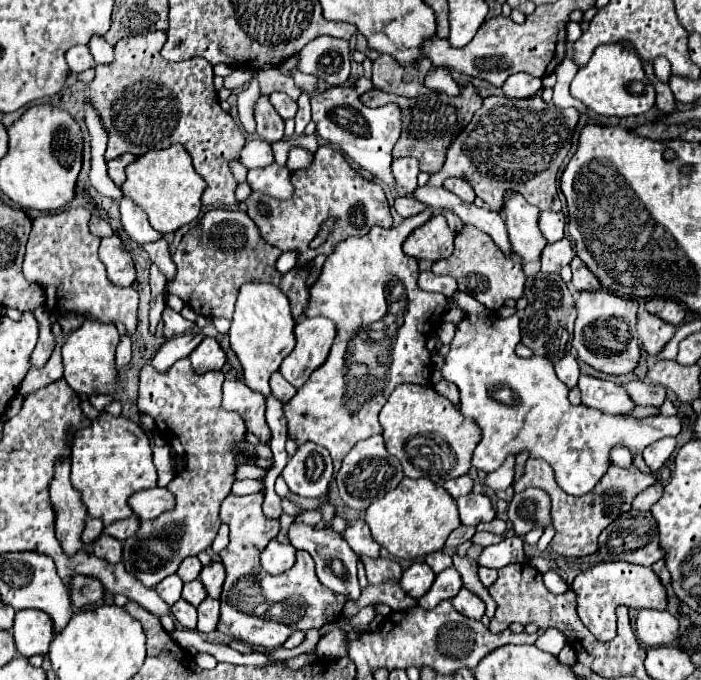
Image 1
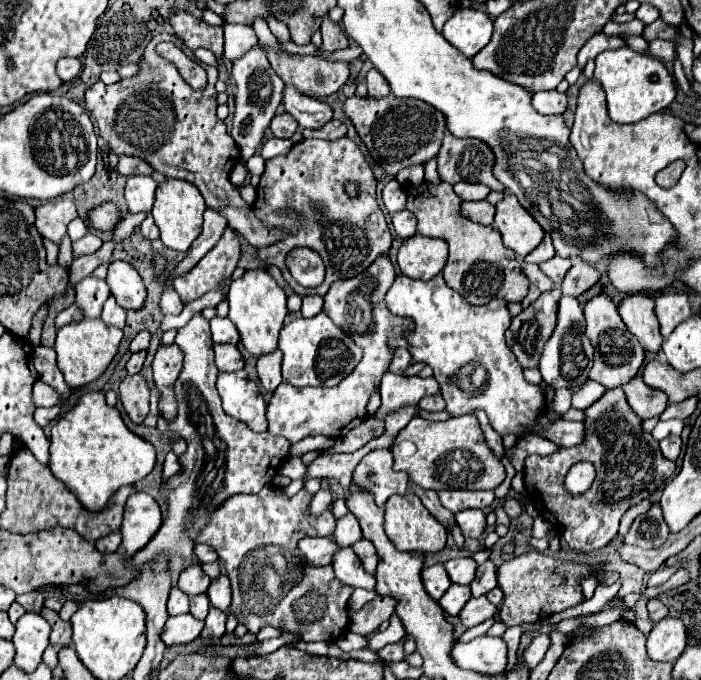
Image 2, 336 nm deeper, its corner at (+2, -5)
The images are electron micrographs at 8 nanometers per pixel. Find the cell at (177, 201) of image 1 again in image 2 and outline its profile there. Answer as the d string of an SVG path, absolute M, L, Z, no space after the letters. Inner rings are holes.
M163 180L157 186L155 192L155 204L153 204L153 218L155 224L161 230L161 242L177 252L187 252L191 242L199 236L201 226L203 226L203 212L205 212L205 200L201 196L201 192L189 184L187 180Z

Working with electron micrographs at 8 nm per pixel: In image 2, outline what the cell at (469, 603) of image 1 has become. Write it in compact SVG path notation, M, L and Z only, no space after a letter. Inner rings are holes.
M481 596L481 598L471 598L471 600L463 606L459 618L461 618L461 622L463 622L467 628L471 628L471 626L475 626L475 624L481 624L481 622L487 620L487 618L493 618L495 612L497 612L497 608L495 608L485 596Z

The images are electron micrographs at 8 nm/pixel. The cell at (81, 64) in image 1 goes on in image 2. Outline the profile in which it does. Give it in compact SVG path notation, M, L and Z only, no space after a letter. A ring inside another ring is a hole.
M61 58L57 62L57 74L63 82L71 82L81 72L81 60L79 58Z

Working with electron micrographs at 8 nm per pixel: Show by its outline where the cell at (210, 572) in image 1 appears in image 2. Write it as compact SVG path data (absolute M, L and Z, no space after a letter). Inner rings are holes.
M219 576L215 580L211 580L209 588L207 588L207 596L211 600L211 606L227 612L229 604L231 604L231 588L229 588L229 578L227 576Z

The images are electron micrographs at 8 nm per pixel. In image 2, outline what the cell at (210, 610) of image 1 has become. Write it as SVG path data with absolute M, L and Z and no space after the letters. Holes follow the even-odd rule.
M211 608L205 618L205 628L201 632L201 638L203 640L219 640L225 634L225 618L227 618L225 612Z

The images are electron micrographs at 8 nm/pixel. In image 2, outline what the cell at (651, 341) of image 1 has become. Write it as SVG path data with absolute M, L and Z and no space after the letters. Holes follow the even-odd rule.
M645 294L627 296L619 304L619 314L627 324L629 332L641 342L647 352L659 352L663 336L659 332L659 322L653 312L653 298Z

